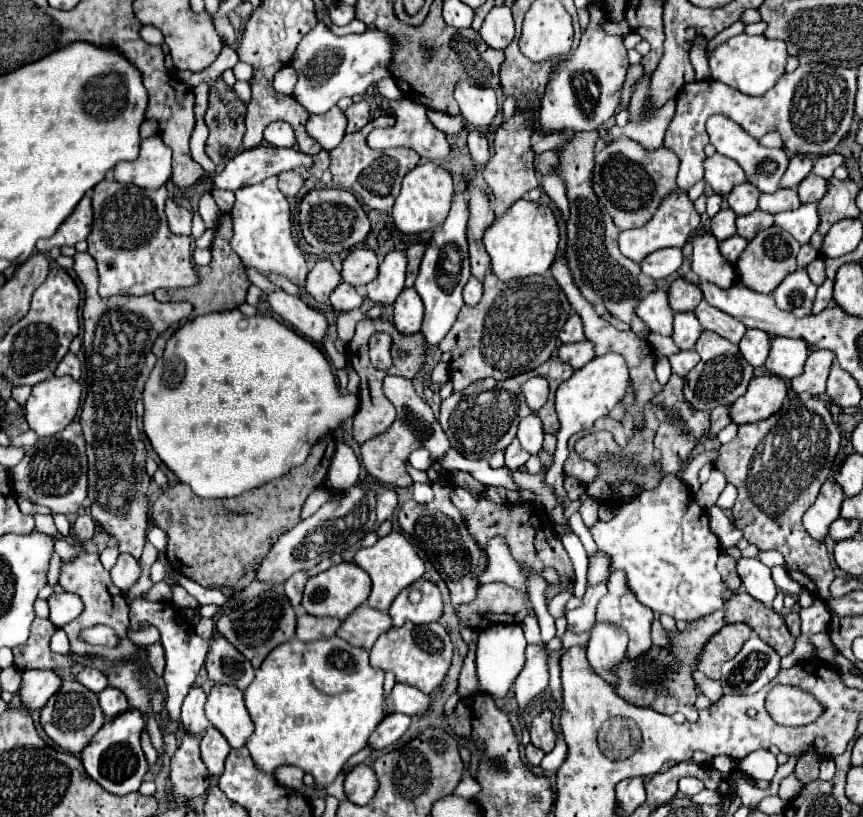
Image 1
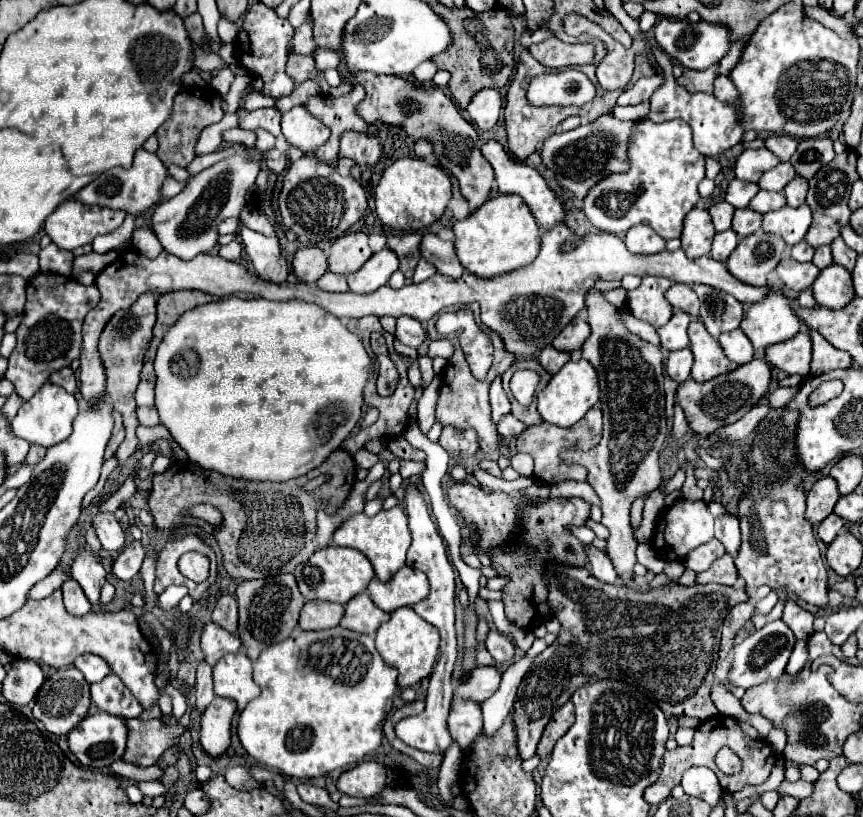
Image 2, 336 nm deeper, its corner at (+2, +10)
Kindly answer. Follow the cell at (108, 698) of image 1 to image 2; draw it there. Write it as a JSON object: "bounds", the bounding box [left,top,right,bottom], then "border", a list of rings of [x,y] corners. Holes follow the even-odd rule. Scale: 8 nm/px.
{"bounds":[90,674,144,718],"border":[[[108,674],[104,680],[92,684],[90,692],[92,702],[102,712],[122,718],[138,718],[144,712],[140,702],[132,696],[132,692],[122,684],[116,674]]]}

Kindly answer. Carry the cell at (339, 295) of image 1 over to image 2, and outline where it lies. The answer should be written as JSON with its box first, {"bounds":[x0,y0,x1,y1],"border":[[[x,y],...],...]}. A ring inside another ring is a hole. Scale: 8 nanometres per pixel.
{"bounds":[318,272,348,292],"border":[[[326,272],[326,274],[318,280],[318,288],[320,288],[320,290],[326,290],[326,292],[348,292],[346,276],[334,274],[334,272]]]}

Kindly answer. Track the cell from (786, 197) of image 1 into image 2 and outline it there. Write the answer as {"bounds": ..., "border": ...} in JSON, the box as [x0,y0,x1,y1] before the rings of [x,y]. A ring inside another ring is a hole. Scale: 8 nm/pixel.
{"bounds":[750,190,786,214],"border":[[[760,190],[752,200],[750,200],[750,208],[754,212],[760,212],[760,214],[766,214],[766,212],[772,212],[772,210],[778,210],[786,206],[786,200],[782,196],[782,192],[768,192],[768,190]]]}

